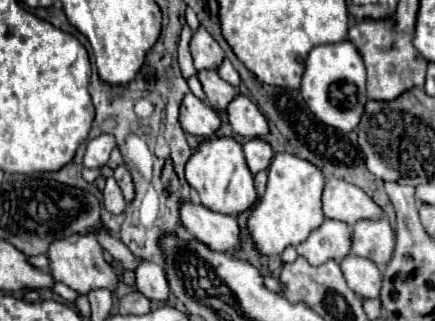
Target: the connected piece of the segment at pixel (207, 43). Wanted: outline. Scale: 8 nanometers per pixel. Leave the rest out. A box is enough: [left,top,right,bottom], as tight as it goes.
[190,27,224,71]

